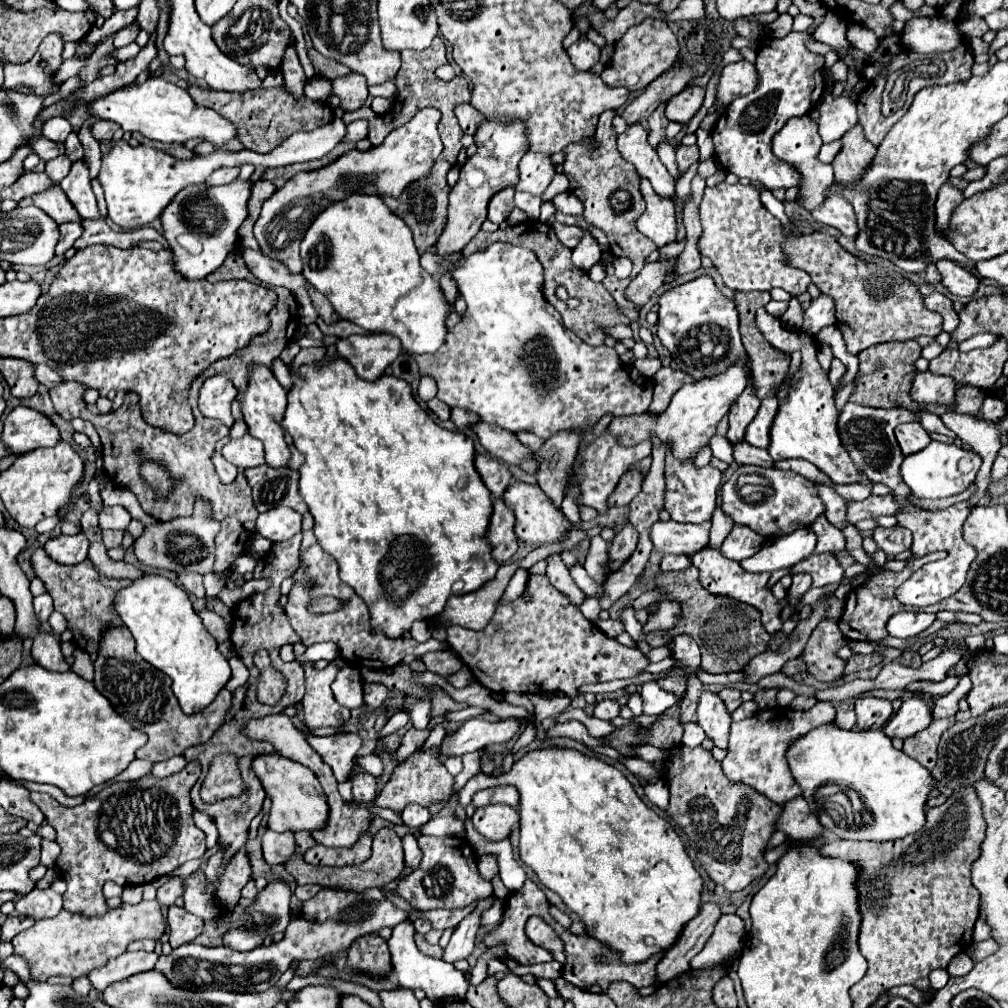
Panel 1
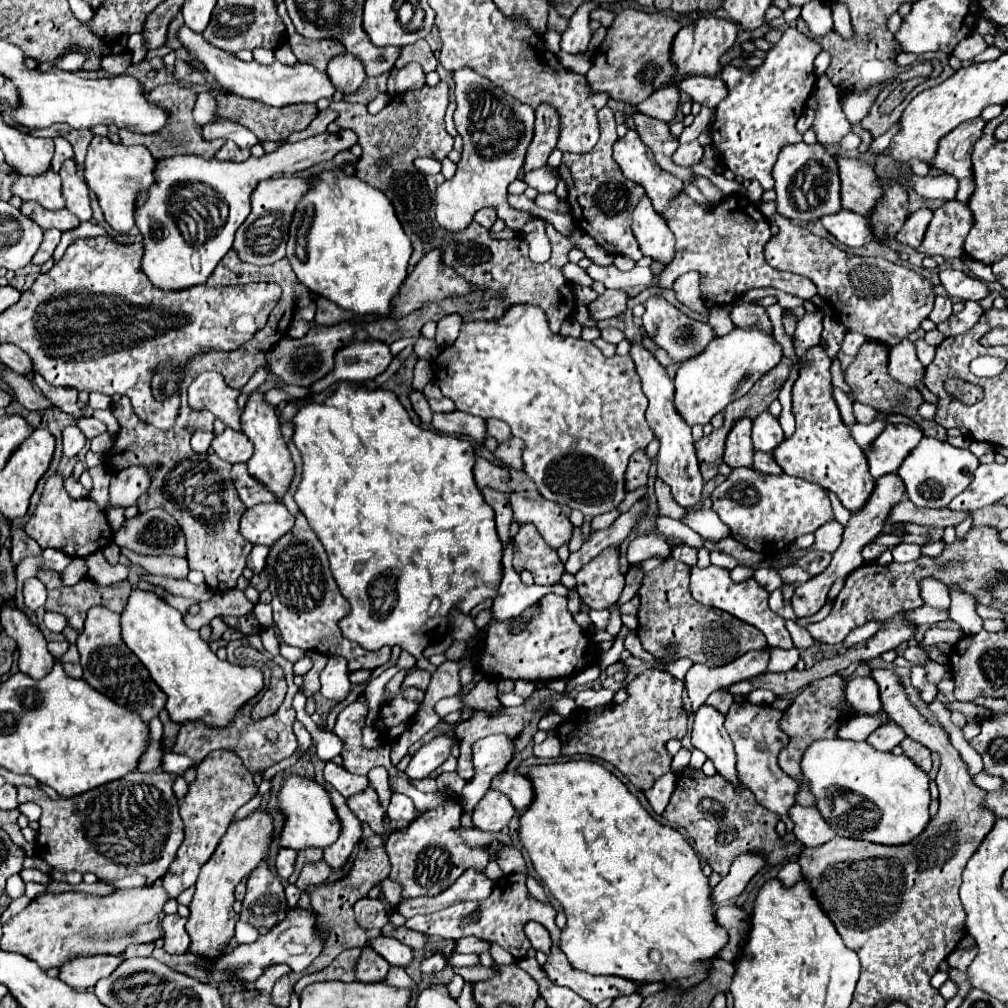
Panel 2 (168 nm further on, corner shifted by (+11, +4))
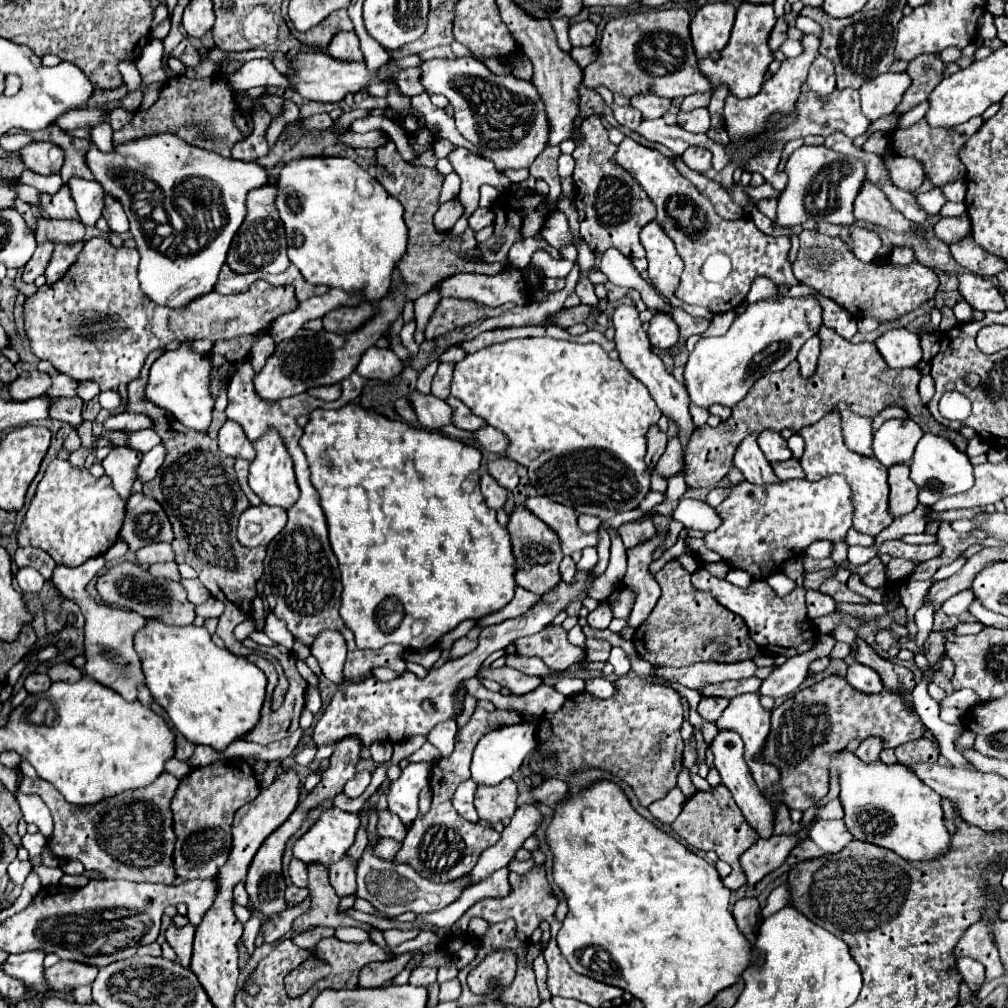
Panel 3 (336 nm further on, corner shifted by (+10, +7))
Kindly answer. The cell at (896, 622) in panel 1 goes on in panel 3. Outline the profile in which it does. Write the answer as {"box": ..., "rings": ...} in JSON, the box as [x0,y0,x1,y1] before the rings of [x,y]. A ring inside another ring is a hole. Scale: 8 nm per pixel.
{"box":[944,589,974,617],"rings":[[[966,589],[966,591],[960,591],[958,595],[950,597],[948,601],[944,601],[944,613],[954,617],[954,615],[960,615],[960,613],[966,613],[974,601],[974,591],[972,589]]]}

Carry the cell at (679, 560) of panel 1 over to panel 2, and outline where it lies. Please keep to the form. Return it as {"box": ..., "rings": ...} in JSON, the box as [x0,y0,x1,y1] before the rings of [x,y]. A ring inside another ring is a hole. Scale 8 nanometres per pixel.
{"box":[627,534,671,564],"rings":[[[645,534],[635,538],[627,548],[627,560],[631,564],[639,564],[649,558],[661,558],[667,560],[671,556],[671,546],[665,538],[657,534]]]}

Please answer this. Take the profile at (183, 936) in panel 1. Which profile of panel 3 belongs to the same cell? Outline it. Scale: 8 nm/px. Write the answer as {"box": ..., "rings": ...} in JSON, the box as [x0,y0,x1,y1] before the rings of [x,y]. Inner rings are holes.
{"box":[166,925,194,969],"rings":[[[170,925],[166,931],[166,941],[168,945],[176,951],[178,961],[188,969],[190,967],[190,957],[192,957],[192,941],[194,941],[194,925],[186,925],[186,927],[176,927]]]}

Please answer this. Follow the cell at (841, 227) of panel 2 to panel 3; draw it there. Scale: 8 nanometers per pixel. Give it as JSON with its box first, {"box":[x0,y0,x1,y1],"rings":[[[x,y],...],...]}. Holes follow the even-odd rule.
{"box":[850,225,882,263],"rings":[[[856,225],[850,227],[850,235],[852,235],[852,251],[854,255],[864,261],[864,263],[872,263],[876,261],[876,253],[882,245],[880,237],[876,231],[868,231],[868,229],[860,229]]]}

